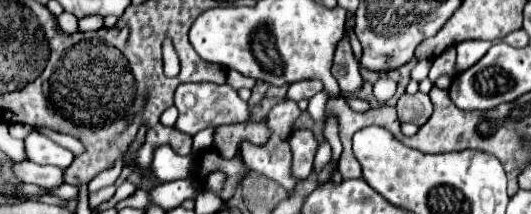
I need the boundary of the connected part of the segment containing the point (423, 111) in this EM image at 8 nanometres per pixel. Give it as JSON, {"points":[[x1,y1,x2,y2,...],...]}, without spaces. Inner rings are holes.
{"points":[[416,92,414,96,410,94,402,94,398,98,398,118,400,122,412,122,412,124,426,124,430,114,432,114,432,102,430,102,430,96,428,94,422,94,422,92]]}

